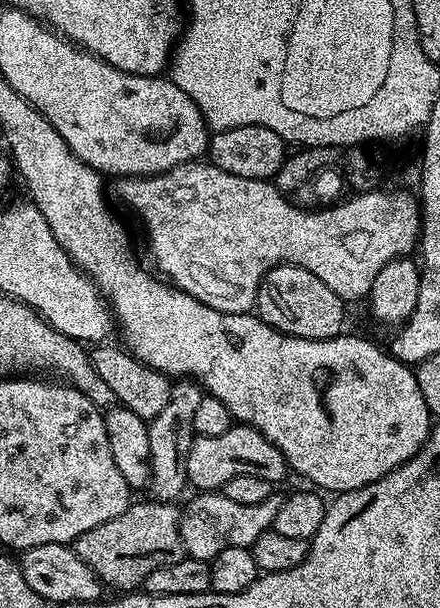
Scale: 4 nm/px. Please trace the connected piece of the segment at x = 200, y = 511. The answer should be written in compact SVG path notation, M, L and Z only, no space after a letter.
M198 493L193 497L195 499L186 508L181 508L178 517L180 541L189 558L207 561L224 549L253 547L256 537L273 528L279 506L279 500L274 497L260 501L260 505L239 505L236 501L228 501L221 493Z

